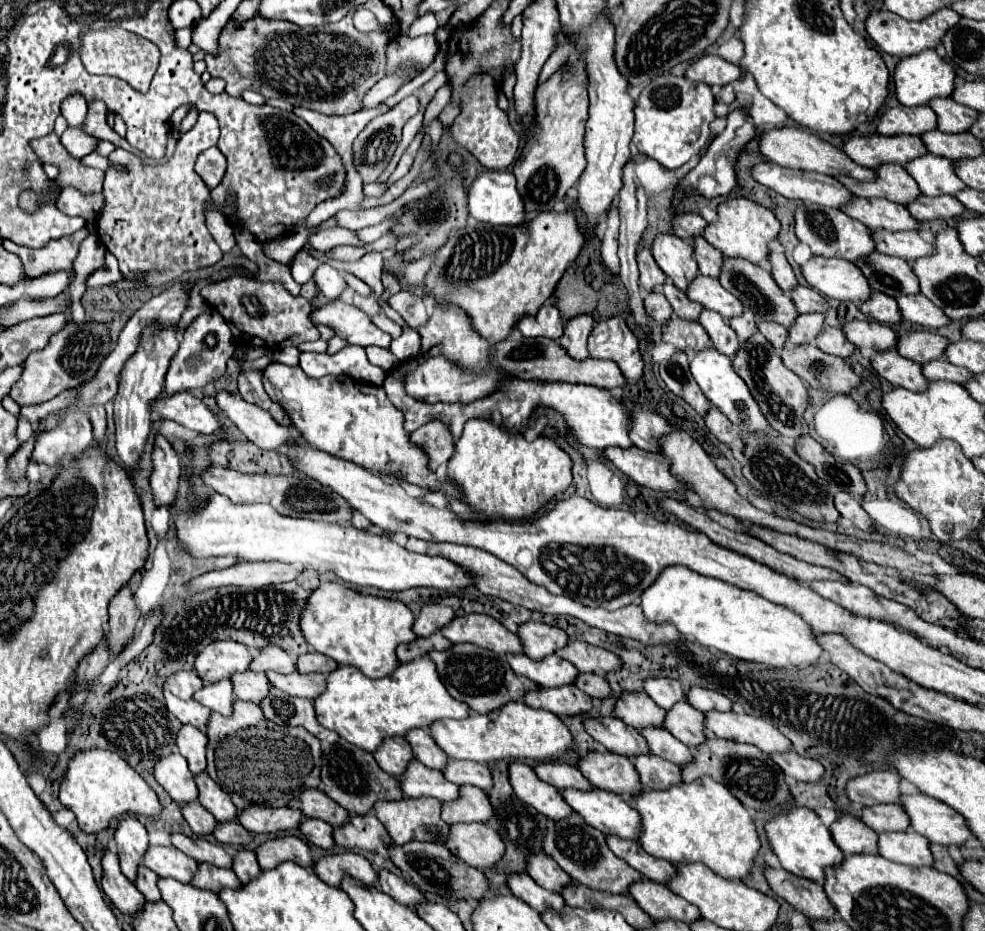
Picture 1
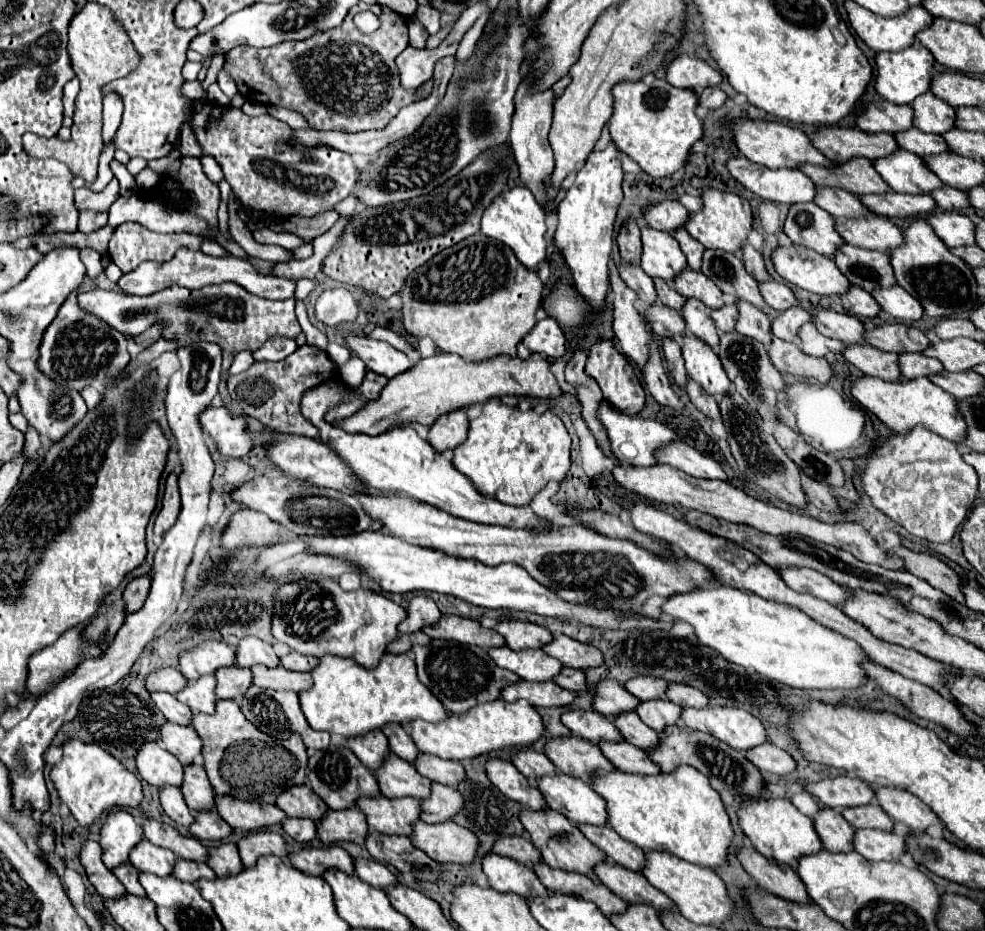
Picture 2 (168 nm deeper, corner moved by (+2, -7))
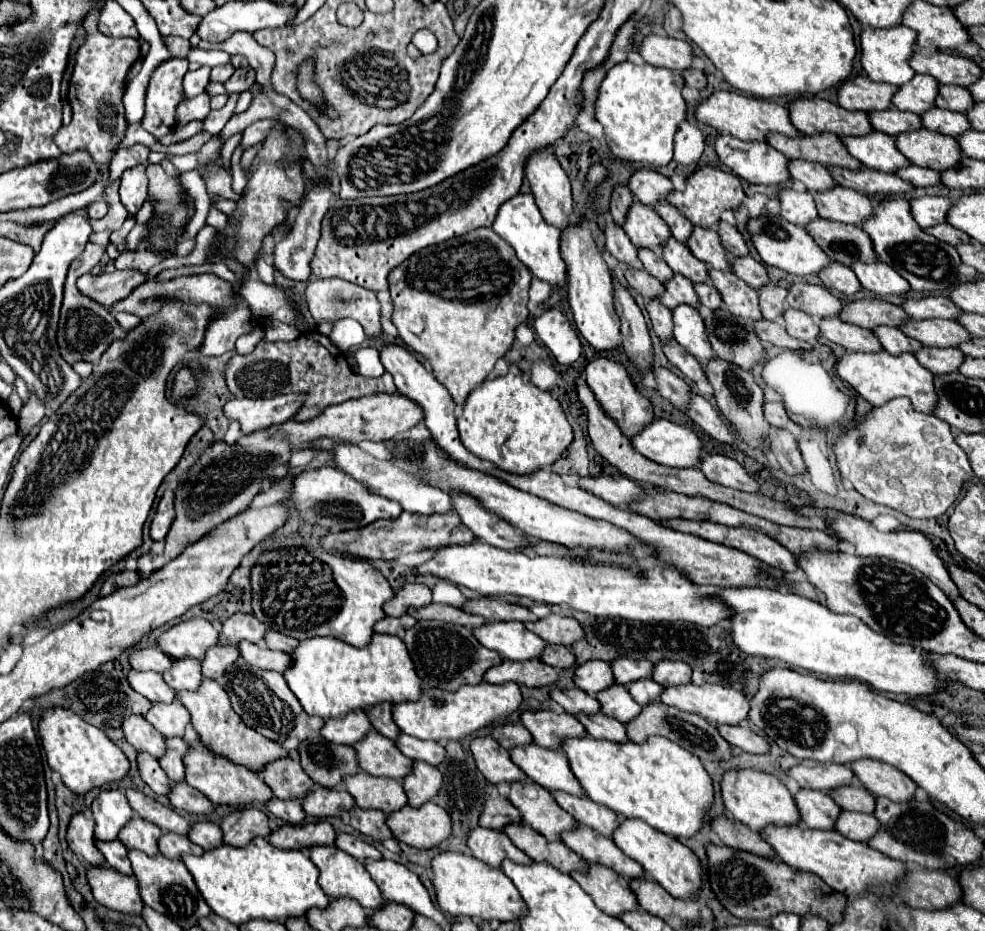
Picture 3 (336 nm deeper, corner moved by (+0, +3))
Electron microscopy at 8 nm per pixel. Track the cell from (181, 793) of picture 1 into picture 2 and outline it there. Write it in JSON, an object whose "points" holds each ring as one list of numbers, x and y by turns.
{"points":[[146,742,136,752,136,766,140,776,152,786,180,786,182,784,182,764,176,756,160,748,156,742]]}

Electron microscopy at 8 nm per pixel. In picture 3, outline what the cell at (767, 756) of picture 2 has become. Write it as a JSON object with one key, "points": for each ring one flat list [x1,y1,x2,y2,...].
{"points":[[718,726,718,732,722,734,722,738,726,738,732,746,750,752,750,754,766,754,770,750,770,744,764,736,754,734,748,728,742,726]]}

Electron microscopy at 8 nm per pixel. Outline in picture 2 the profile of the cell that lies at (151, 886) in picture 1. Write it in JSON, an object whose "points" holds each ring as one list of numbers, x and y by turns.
{"points":[[130,862,120,864,118,868,114,868,114,876,124,884,126,892,130,892,130,894,134,894,134,896,146,896,144,888,142,888,140,882,138,882,138,870,136,870]]}

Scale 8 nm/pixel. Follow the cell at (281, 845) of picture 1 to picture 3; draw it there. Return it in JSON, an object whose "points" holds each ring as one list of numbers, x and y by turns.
{"points":[[258,808,234,810,230,816,222,820,220,826,224,832,224,842,236,848,248,846,248,842,252,842,252,838,256,836,268,838,272,834,268,816]]}

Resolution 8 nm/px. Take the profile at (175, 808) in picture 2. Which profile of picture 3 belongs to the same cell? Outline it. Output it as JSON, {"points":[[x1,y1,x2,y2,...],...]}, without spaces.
{"points":[[138,752,138,768,140,768,140,776,142,780,156,792,162,796,168,796,172,790,172,780,164,774,164,770,160,768,158,760,152,758,150,754,140,754]]}

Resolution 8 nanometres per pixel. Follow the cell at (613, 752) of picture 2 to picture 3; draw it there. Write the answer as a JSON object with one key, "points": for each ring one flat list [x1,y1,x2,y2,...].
{"points":[[584,714,584,716,578,716,578,720,584,724,586,732,592,738,610,740,610,742,616,742,616,744,630,742,628,734,626,734,626,726,622,722,616,722,614,718,608,718,606,714,592,714,592,716]]}

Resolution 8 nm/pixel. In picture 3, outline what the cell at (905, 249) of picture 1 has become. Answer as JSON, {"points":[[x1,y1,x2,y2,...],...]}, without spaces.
{"points":[[836,186,836,190,826,194,814,194,814,198,818,214,826,220,862,226,864,220,874,216,874,204,868,196,842,186]]}

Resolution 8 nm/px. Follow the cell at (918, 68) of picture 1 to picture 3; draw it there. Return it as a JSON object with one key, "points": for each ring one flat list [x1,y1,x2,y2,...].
{"points":[[894,26,888,30,878,28,864,28,860,36,860,48,862,48,862,68,874,82,886,82,892,86,904,86,914,78,914,70,910,66,910,58,914,56,914,44,916,44,916,32,908,26]]}

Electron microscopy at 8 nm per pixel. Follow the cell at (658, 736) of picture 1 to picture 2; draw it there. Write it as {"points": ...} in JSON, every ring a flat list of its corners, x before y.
{"points":[[634,712,618,714,614,718,614,726,618,728,618,732,622,732,622,736,630,744,634,744,642,750,652,748,652,744,658,744,658,734,650,726,646,726]]}

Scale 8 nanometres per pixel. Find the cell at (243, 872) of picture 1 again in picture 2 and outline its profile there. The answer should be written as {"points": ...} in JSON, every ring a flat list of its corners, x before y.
{"points":[[226,842,226,844,220,844,216,848,210,848,206,864,216,872,216,876,238,874,244,868,242,860,238,856,238,848,232,842]]}

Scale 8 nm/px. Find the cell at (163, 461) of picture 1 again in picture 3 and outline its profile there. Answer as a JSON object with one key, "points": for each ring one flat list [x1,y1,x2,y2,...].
{"points":[[166,490,166,494,162,496,158,508,156,508,156,516,152,520,152,526,150,526,150,536,154,540,164,540,172,522,176,518,176,512,174,512,174,490]]}

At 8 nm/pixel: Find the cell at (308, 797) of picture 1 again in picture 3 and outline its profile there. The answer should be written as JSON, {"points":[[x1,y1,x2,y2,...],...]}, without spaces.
{"points":[[284,758,284,762,272,762,272,766,266,766,264,770,264,782,272,788,274,796,280,800,302,800,308,790,312,790,316,784,312,778,302,770,300,762,292,758]]}

